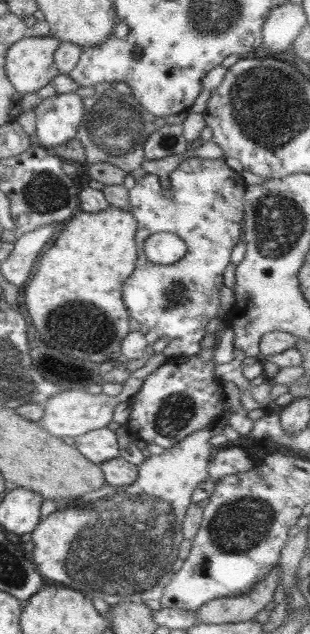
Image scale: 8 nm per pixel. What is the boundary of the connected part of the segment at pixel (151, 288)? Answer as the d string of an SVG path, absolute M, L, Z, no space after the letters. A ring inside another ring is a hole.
M193 156L191 158L186 158L181 161L179 168L169 173L169 190L164 190L161 187L161 182L159 181L159 176L156 174L147 173L143 178L136 179L135 186L128 190L130 194L130 207L129 212L136 218L137 228L136 228L136 245L139 250L138 260L135 266L135 271L132 272L129 279L124 283L123 286L123 303L127 308L130 318L135 319L139 324L146 326L152 331L158 331L163 337L169 340L169 344L167 347L163 348L163 356L169 357L187 357L187 356L195 356L201 350L199 343L203 340L206 335L205 327L213 318L219 316L222 312L220 309L220 295L219 292L223 289L223 274L227 266L230 264L231 253L233 252L233 248L235 245L241 241L242 237L242 220L244 217L244 206L243 206L243 197L246 191L246 183L243 181L243 177L241 177L240 173L233 171L227 163L225 163L225 158L222 159L203 159L201 157ZM156 232L172 232L176 234L185 242L187 245L187 253L185 256L179 260L179 262L175 262L175 264L154 264L150 262L146 257L145 253L141 252L144 246L145 240L151 236L151 234L155 234Z

